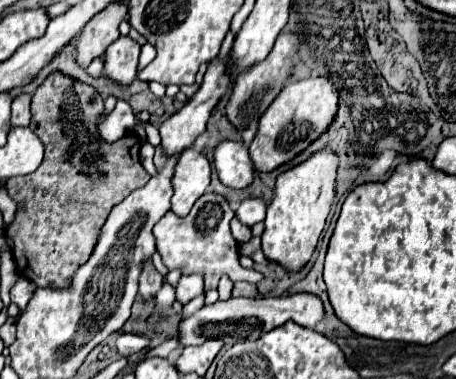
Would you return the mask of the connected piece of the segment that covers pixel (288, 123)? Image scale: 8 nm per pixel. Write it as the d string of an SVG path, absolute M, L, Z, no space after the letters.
M310 77L286 85L274 99L272 107L260 117L258 133L250 145L250 157L258 171L270 173L292 161L310 143L314 143L336 119L338 87L326 77Z

